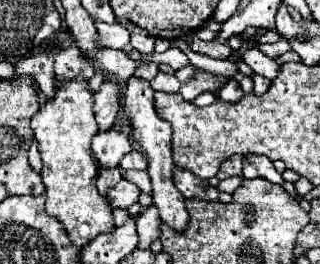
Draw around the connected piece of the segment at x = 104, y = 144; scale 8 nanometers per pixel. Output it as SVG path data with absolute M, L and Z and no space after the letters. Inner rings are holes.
M110 129L100 131L92 139L92 153L102 169L114 169L120 165L120 159L132 151L130 137L122 131Z

